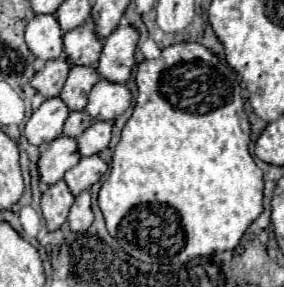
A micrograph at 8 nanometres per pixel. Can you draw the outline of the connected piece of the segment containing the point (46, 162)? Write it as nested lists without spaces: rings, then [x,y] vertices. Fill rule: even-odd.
[[[59,136],[51,140],[45,150],[41,150],[39,172],[45,184],[55,184],[63,178],[63,174],[73,168],[81,160],[77,152],[77,140],[71,136]]]

